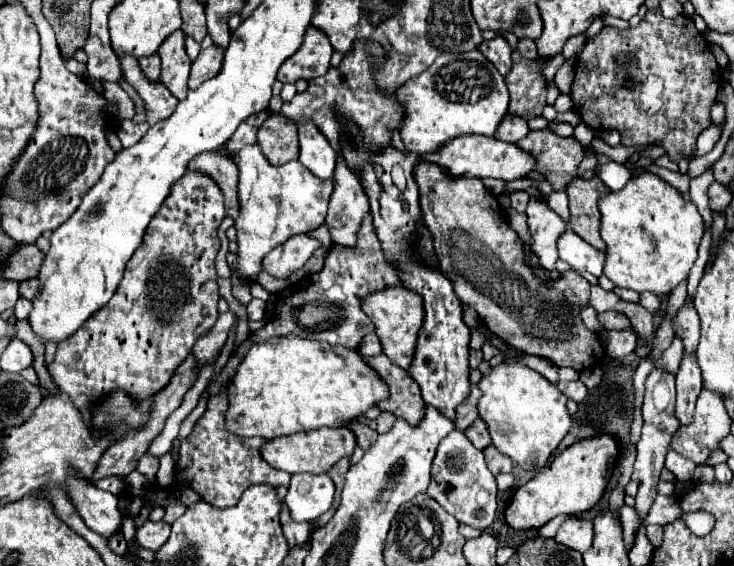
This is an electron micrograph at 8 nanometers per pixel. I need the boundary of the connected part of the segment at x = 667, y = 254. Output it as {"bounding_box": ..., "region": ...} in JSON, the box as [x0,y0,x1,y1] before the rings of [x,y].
{"bounding_box":[598,173,704,297],"region":[[[652,173],[634,175],[624,189],[610,191],[598,199],[600,209],[600,237],[606,243],[606,261],[604,275],[616,285],[624,289],[634,289],[638,293],[650,291],[658,297],[670,295],[670,291],[688,279],[688,271],[698,257],[698,245],[704,235],[702,217],[692,201],[686,201],[682,193],[678,193],[672,185]]]}

